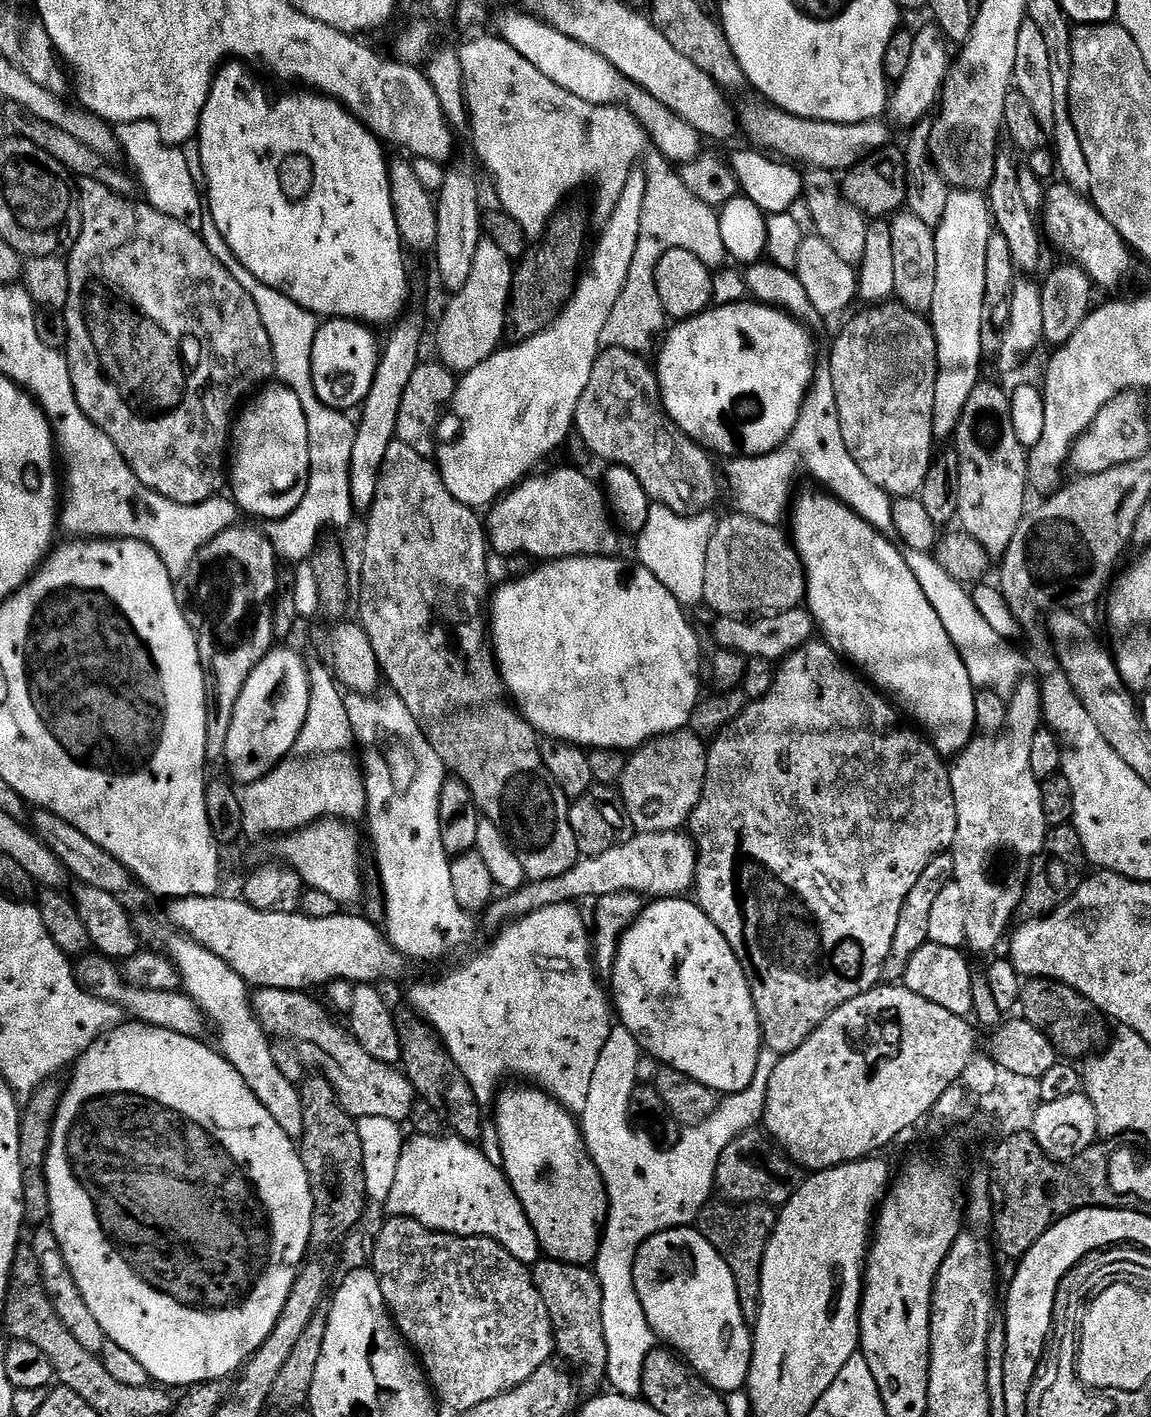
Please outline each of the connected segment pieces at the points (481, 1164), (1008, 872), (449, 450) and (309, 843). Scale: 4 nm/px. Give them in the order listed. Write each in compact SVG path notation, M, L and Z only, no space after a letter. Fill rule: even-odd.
M453 1134L445 1135L416 1136L403 1145L393 1189L386 1203L387 1211L393 1216L417 1220L435 1232L485 1236L501 1244L519 1264L531 1265L538 1252L537 1238L524 1213L514 1210L511 1203L502 1205L500 1212L492 1208L491 1200L512 1202L516 1198L501 1165L495 1159L487 1160L475 1143L467 1143ZM483 1212L488 1212L489 1220L480 1228Z
M1025 678L1020 681L1019 686L1013 690L1010 699L1007 701L1008 717L1004 723L1004 727L994 736L977 735L968 745L959 752L959 754L951 761L948 777L952 783L952 793L954 794L954 806L956 807L956 833L954 834L954 842L950 849L952 858L951 875L954 877L954 883L962 889L962 906L966 908L966 926L965 926L965 945L976 952L992 952L1005 939L1004 930L1008 926L1008 922L1016 908L1021 905L1024 896L1024 886L1029 868L1032 866L1033 860L1040 855L1046 844L1048 835L1048 823L1046 822L1046 814L1042 814L1042 798L1040 794L1040 781L1034 778L1034 770L1030 770L1030 742L1034 738L1034 734L1042 726L1042 698L1040 697L1040 685L1034 679Z
M633 170L629 173L618 202L603 221L604 233L592 257L589 260L587 257L586 267L576 281L572 297L556 315L555 322L528 340L513 343L513 348L501 347L490 358L486 358L486 362L474 366L474 370L459 377L451 407L456 408L456 416L460 419L460 437L441 450L438 469L446 490L450 490L450 494L454 494L454 498L458 498L458 502L462 502L466 508L484 510L495 504L505 492L525 479L539 460L546 459L555 448L563 446L568 435L573 435L578 398L582 398L582 390L586 390L586 382L590 382L594 362L602 348L600 331L606 324L606 318L615 311L620 291L624 289L628 270L634 260L647 181L648 177L643 171Z
M321 818L308 824L297 832L281 834L271 841L276 851L275 859L284 867L292 869L300 878L301 885L307 886L313 892L328 894L337 906L352 904L360 896L360 836L351 823L339 818Z

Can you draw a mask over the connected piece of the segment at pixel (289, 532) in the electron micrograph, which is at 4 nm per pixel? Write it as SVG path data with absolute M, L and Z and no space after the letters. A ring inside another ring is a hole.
M205 215L199 231L206 246L210 246L210 254L230 270L234 282L246 290L254 306L258 310L258 318L265 327L270 340L274 366L274 376L294 394L298 394L298 402L302 404L302 414L306 414L306 430L308 431L308 449L310 450L310 466L308 467L308 487L304 490L302 502L296 509L280 520L270 520L266 524L266 535L272 544L273 551L281 561L289 560L292 566L299 565L311 557L313 549L325 535L324 528L344 528L354 517L352 495L350 494L350 454L354 452L356 424L348 421L343 411L331 408L322 403L314 390L312 382L312 351L318 327L318 317L306 311L298 302L286 298L278 290L266 286L246 266L242 266L233 256L230 246L222 238L218 226L214 226L214 218Z

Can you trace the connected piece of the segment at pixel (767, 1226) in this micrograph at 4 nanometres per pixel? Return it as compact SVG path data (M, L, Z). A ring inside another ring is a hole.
M763 1202L758 1204L719 1203L705 1204L694 1221L695 1227L704 1235L706 1242L710 1242L710 1246L714 1246L718 1254L722 1254L726 1266L730 1266L741 1301L759 1301L760 1267L768 1239L776 1225L777 1209Z

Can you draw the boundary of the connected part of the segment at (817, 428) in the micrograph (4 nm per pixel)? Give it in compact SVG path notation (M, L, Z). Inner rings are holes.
M820 370L813 375L812 384L804 399L802 410L798 414L798 422L791 436L766 456L738 456L727 461L728 469L723 469L722 476L726 481L726 492L732 495L732 504L737 513L746 518L754 518L758 522L775 524L785 523L794 500L792 486L796 475L805 468L823 491L840 500L854 514L858 514L867 524L885 534L893 531L892 503L893 497L883 492L862 470L858 470L858 462L850 458L850 450L846 450L846 442L842 442L842 426L838 418L838 406L834 398L834 382L827 371ZM772 464L776 467L776 476L780 480L772 480Z

